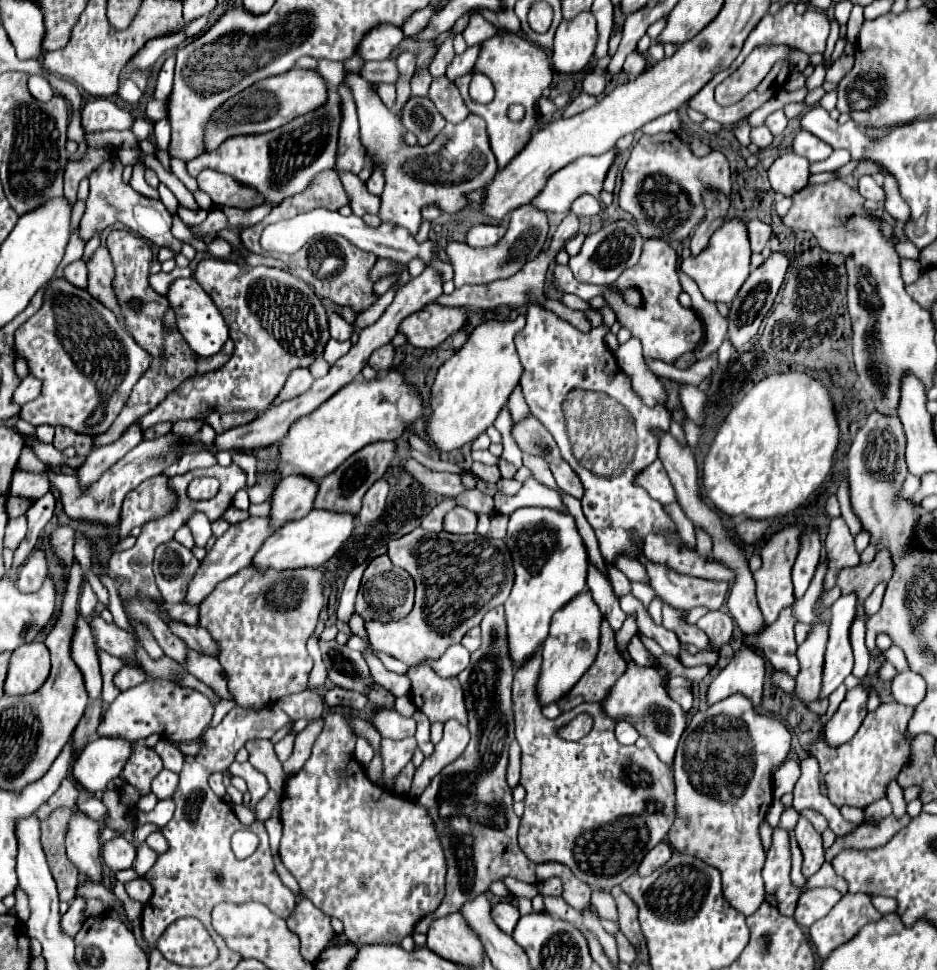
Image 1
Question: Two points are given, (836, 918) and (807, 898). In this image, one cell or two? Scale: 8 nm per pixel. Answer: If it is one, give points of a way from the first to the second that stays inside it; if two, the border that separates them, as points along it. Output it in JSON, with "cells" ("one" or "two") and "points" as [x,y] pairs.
{"cells":"two","points":[[807,931],[811,927],[816,926],[818,918],[826,917],[826,914],[837,904],[837,901],[840,901],[842,895]]}

